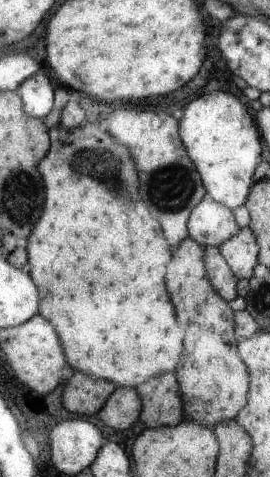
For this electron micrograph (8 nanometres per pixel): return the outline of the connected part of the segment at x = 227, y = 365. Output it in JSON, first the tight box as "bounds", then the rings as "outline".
{"bounds":[166,236,251,427],"outline":[[[189,236],[180,248],[174,248],[174,266],[170,266],[170,278],[166,278],[166,286],[170,286],[170,298],[174,298],[174,306],[178,306],[178,318],[182,318],[182,326],[186,326],[186,358],[182,358],[182,366],[178,366],[178,382],[182,382],[182,402],[186,402],[186,418],[198,420],[206,426],[213,427],[222,420],[234,418],[244,409],[251,380],[248,367],[236,352],[236,336],[234,336],[234,312],[227,300],[224,300],[211,285],[205,269],[205,248]]]}

